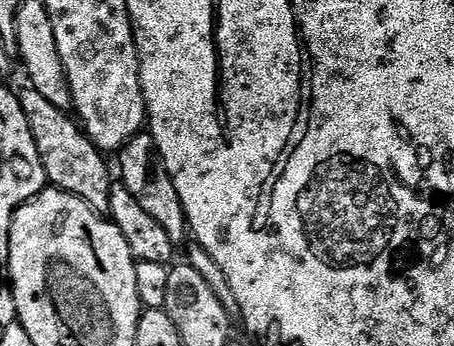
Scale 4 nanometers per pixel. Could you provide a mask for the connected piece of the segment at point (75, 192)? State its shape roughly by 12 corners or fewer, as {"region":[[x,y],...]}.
{"region":[[28,114],[48,184],[96,213],[113,186],[100,154],[61,144],[65,125]]}

